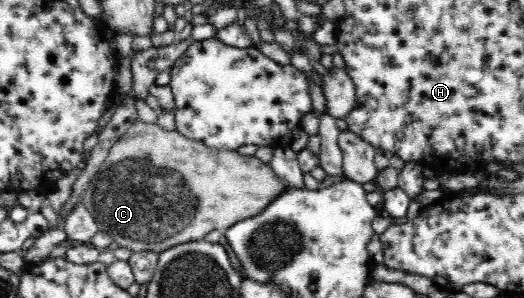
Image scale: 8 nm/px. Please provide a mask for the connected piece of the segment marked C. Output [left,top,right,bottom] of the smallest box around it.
[83,119,290,253]

